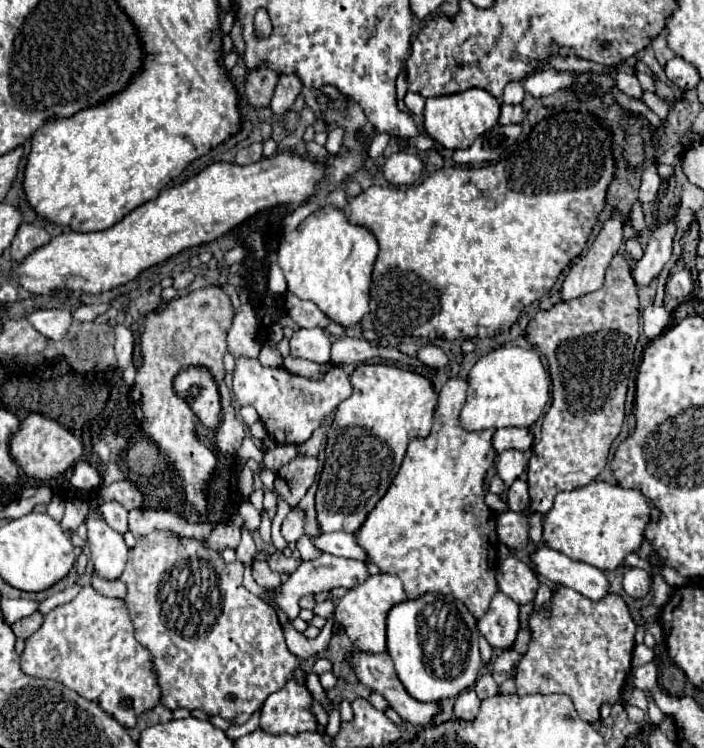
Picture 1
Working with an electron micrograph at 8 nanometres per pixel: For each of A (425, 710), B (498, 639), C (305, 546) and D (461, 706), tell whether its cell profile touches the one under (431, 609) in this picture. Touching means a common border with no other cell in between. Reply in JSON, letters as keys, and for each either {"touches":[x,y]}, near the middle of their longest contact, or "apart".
{"A":{"touches":[402,683]},"B":{"touches":[477,628]},"C":"apart","D":{"touches":[464,690]}}

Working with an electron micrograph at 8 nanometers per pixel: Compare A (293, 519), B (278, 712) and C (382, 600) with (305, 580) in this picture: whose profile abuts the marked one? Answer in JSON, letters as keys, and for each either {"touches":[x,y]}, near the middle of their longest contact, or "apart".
{"A":"apart","B":"apart","C":{"touches":[359,584]}}

